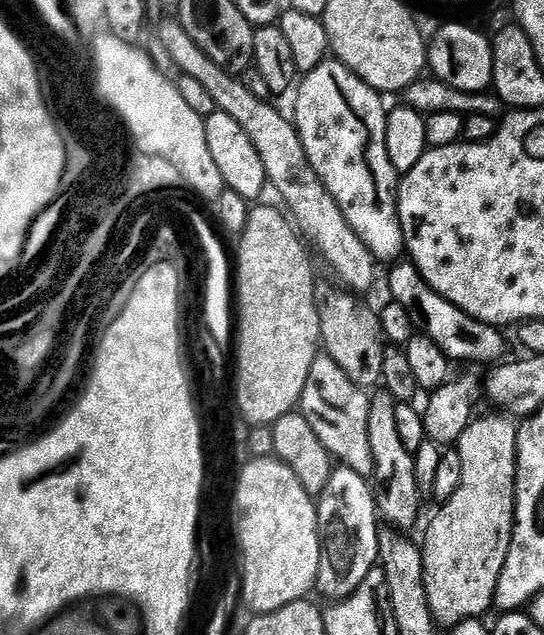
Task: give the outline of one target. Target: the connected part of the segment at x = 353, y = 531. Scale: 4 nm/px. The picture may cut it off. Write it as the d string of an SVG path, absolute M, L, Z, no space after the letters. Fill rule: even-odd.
M337 466L329 476L326 489L317 500L317 519L322 527L336 524L338 530L330 535L332 542L325 544L316 578L319 591L330 601L341 601L351 596L379 562L380 519L376 508L375 492L365 476L349 467Z

